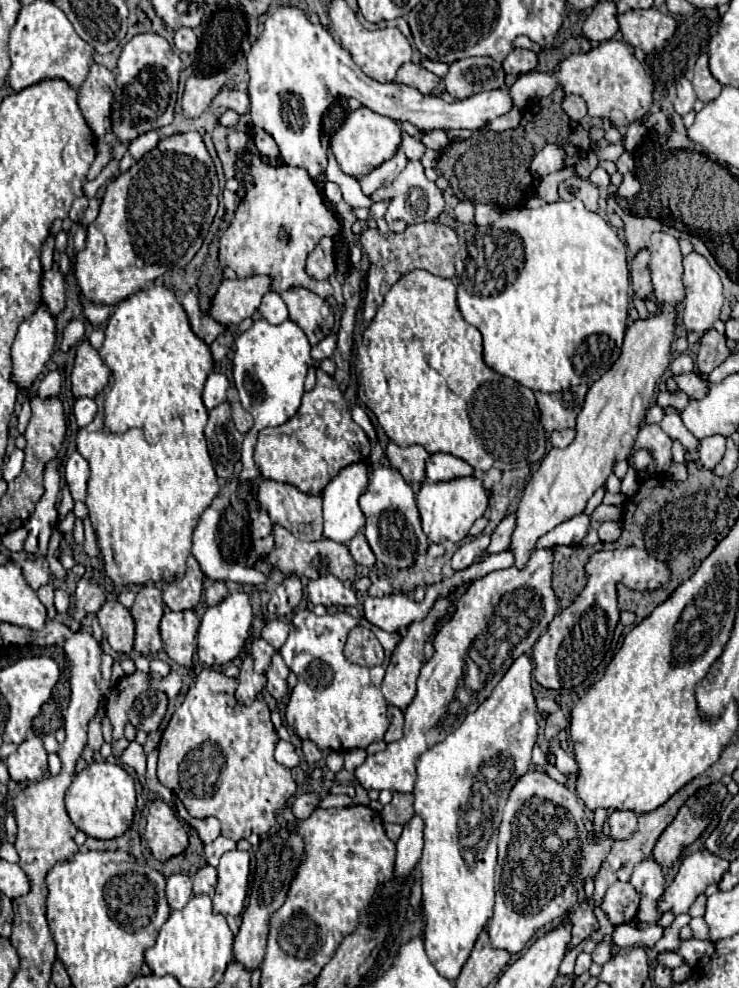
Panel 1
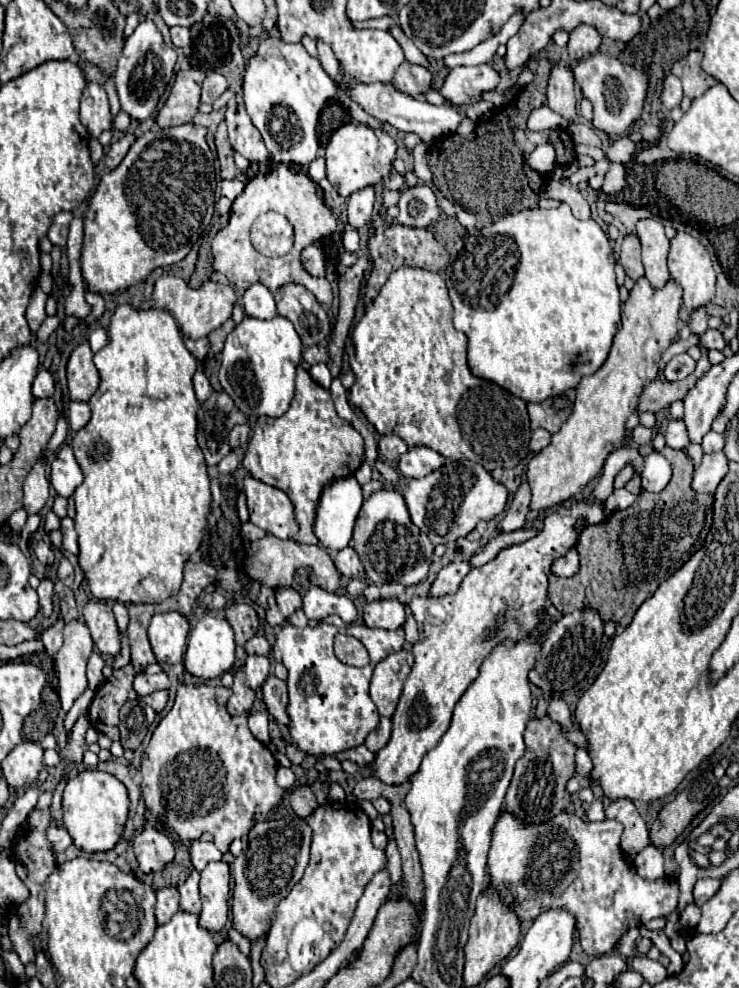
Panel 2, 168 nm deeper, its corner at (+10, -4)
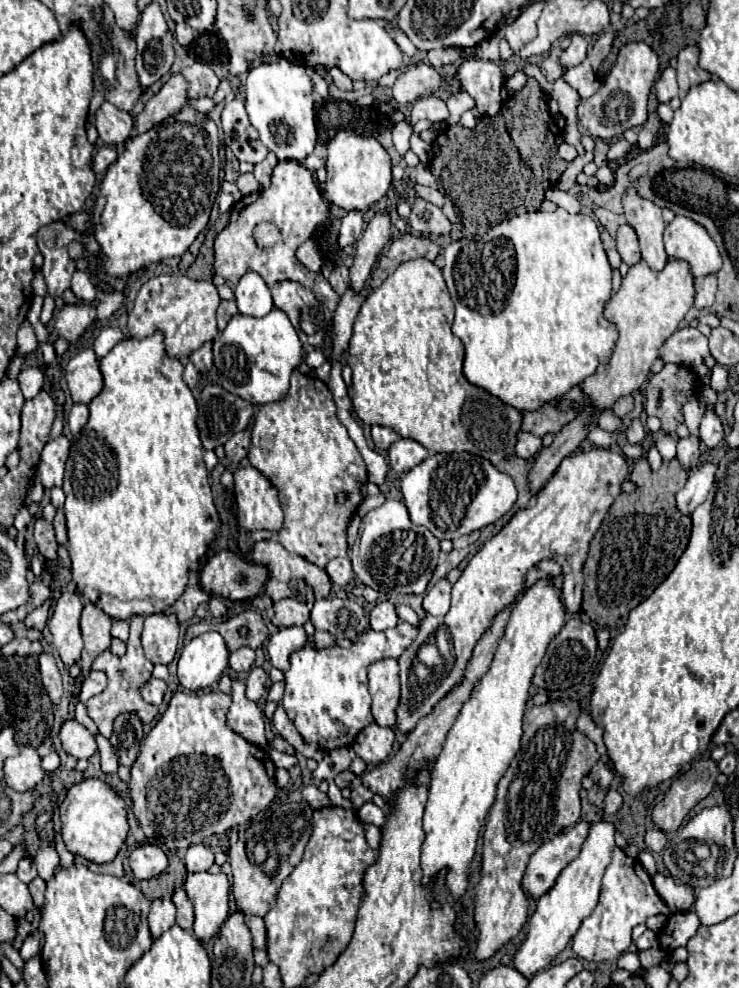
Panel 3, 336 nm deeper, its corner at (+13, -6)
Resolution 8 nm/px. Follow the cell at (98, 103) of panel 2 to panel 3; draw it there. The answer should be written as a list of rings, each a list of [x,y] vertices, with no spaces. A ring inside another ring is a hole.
[[[102,103],[98,111],[92,115],[92,123],[106,145],[118,145],[118,147],[126,143],[126,139],[134,129],[130,113],[112,107],[112,103]]]

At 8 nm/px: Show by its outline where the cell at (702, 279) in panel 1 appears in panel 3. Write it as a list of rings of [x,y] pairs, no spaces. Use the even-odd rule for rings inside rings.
[[[678,215],[666,227],[664,245],[668,259],[684,259],[690,265],[694,279],[718,273],[718,269],[722,267],[718,247],[708,237],[706,229],[686,217]]]

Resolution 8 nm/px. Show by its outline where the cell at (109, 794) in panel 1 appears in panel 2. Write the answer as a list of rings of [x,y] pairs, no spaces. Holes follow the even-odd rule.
[[[85,769],[77,777],[69,779],[63,791],[63,825],[69,831],[75,847],[95,853],[111,851],[123,835],[127,821],[129,797],[125,785],[103,771]]]

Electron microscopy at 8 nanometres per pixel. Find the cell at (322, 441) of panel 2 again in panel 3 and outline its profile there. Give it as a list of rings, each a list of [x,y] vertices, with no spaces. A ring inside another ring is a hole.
[[[296,369],[290,379],[288,395],[280,403],[260,407],[252,425],[248,461],[280,491],[284,527],[278,531],[278,539],[290,553],[302,555],[318,567],[326,567],[330,559],[348,553],[346,527],[350,517],[356,513],[358,503],[362,501],[360,485],[366,481],[368,473],[358,447],[350,439],[346,427],[336,419],[336,405],[330,389],[320,379],[302,375]],[[340,493],[346,493],[348,497],[344,501],[338,501]]]

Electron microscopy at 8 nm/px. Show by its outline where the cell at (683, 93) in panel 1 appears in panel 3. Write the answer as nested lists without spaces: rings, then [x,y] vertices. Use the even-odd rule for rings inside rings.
[[[666,67],[656,81],[656,95],[660,103],[668,103],[672,97],[678,95],[678,85],[676,85],[676,71],[672,67]]]

